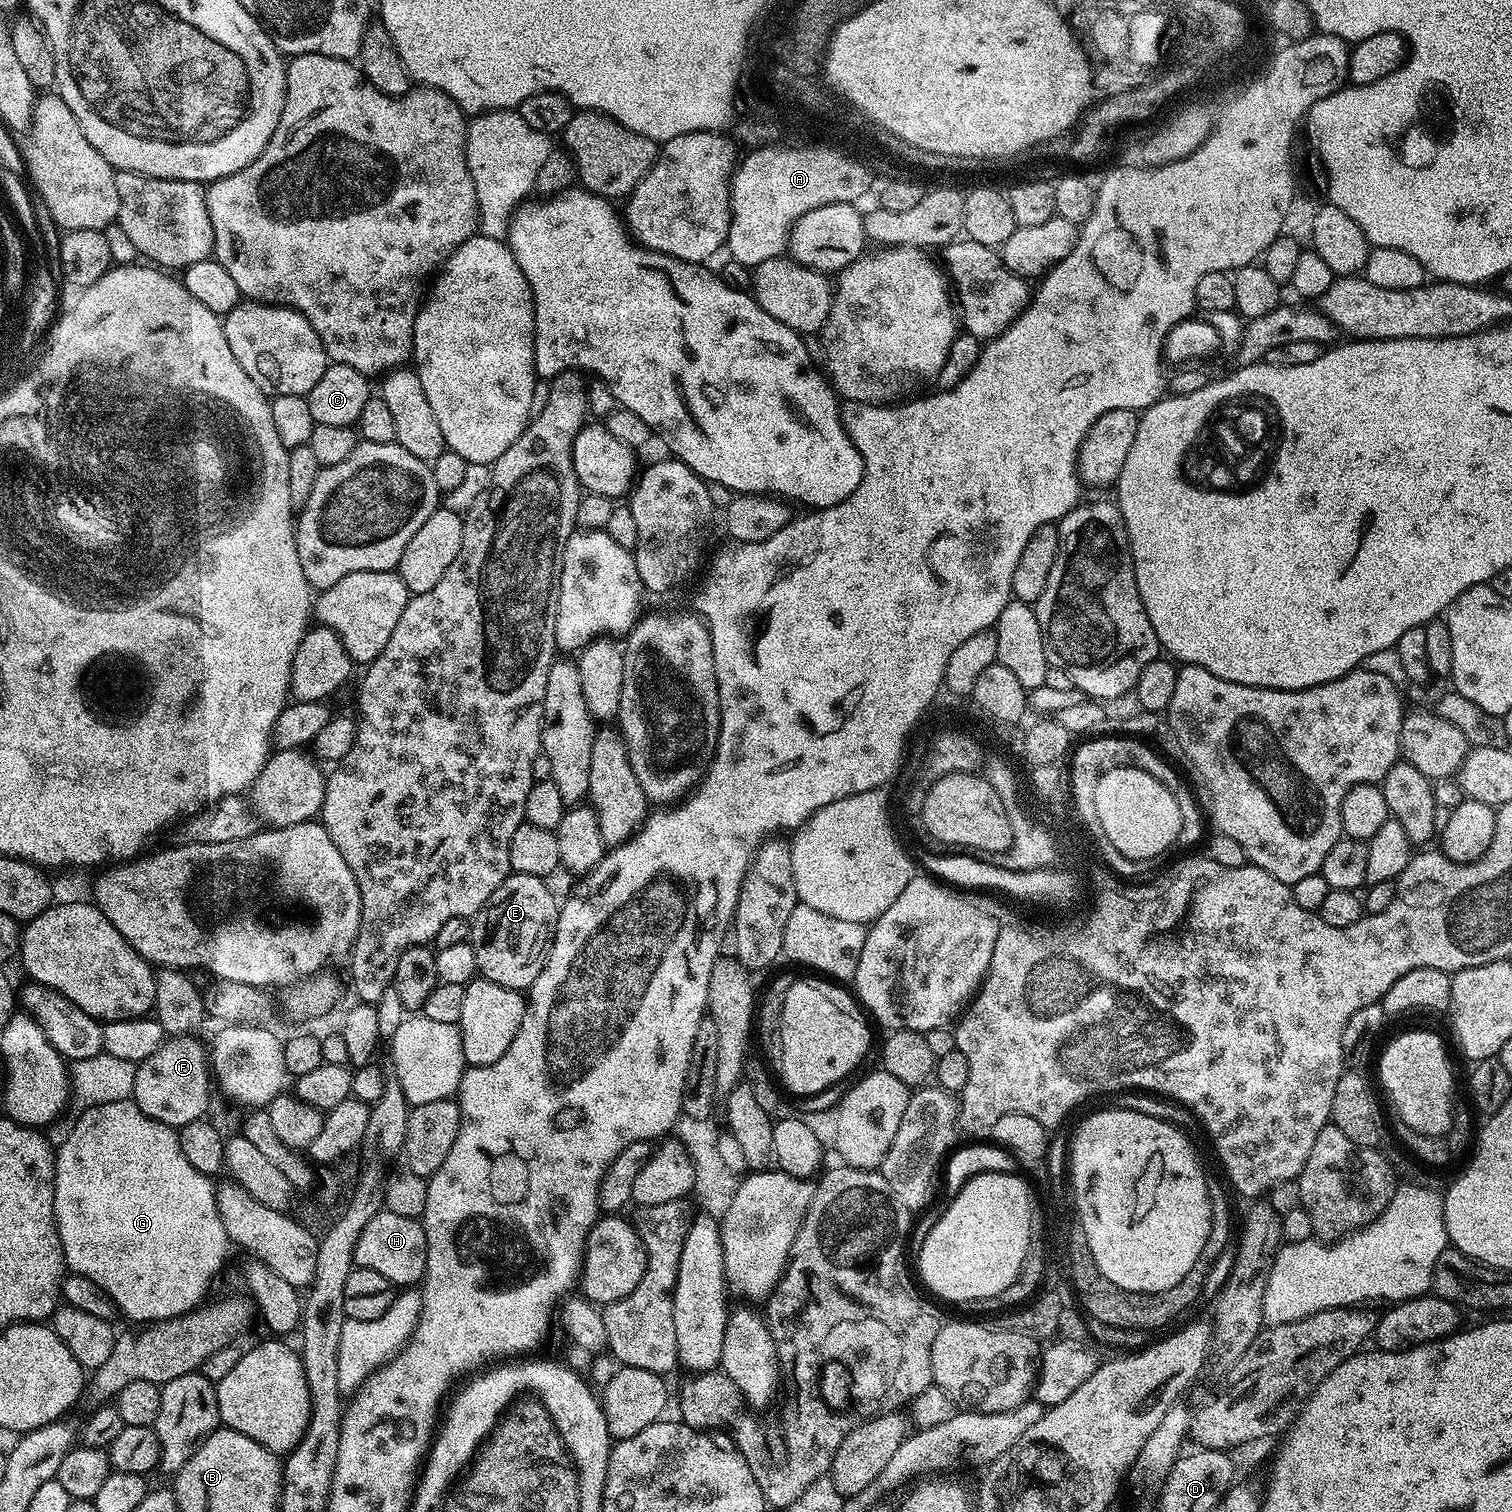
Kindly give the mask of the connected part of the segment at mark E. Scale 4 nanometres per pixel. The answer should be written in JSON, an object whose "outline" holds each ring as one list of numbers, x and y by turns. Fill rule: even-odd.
{"outline":[[512,872,476,913,470,924,470,943,477,973,483,979,527,990,542,974,558,915,558,899,544,884,541,877]]}

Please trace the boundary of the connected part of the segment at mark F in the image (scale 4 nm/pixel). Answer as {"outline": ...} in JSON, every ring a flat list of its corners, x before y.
{"outline":[[195,1035,172,1036,165,1039,150,1058,140,1061,136,1070,133,1097,141,1110,147,1116,154,1118,163,1124,169,1124,171,1128,179,1129,186,1122,194,1122,205,1115,208,1108,208,1084,210,1088,210,1052,196,1041]]}

